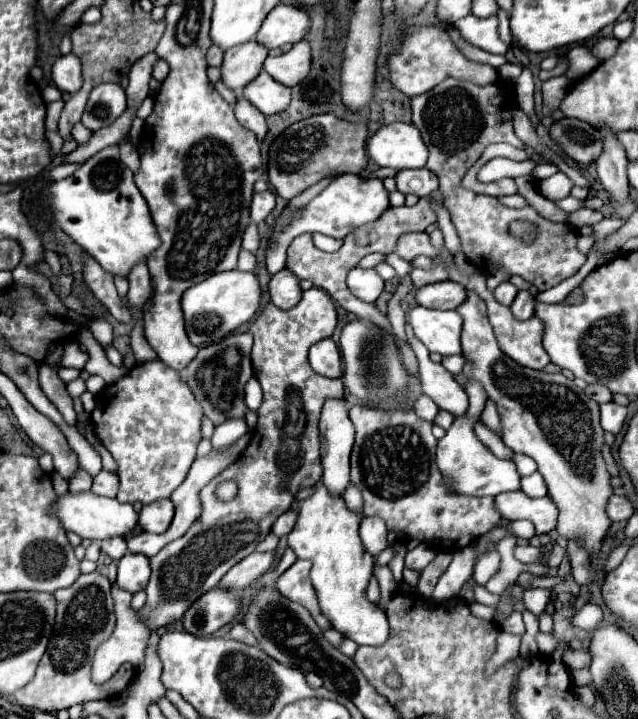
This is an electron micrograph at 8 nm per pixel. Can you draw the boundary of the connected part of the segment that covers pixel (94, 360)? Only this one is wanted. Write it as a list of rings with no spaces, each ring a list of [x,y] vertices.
[[[80,327],[78,329],[78,343],[82,343],[86,347],[88,355],[90,355],[90,359],[88,359],[86,367],[84,367],[90,375],[100,375],[106,381],[106,385],[116,383],[118,379],[122,379],[124,375],[128,375],[130,369],[126,369],[126,367],[114,367],[106,359],[102,345],[92,337],[92,333],[90,333],[88,327]]]

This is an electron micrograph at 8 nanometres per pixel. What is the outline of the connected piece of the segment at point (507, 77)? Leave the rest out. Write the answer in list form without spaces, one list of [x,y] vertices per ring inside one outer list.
[[[505,63],[498,69],[500,78],[506,82],[514,82],[521,74],[523,67],[517,64]]]

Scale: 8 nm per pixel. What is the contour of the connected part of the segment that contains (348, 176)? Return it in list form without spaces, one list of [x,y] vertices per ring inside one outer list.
[[[344,173],[344,175],[334,177],[330,181],[330,185],[322,193],[318,193],[302,209],[302,213],[296,219],[292,219],[292,223],[288,223],[288,227],[284,227],[284,231],[274,231],[272,247],[268,247],[268,251],[266,251],[268,271],[274,275],[274,273],[284,269],[286,249],[288,249],[288,245],[294,237],[312,231],[312,233],[324,233],[324,235],[342,239],[352,229],[380,219],[380,215],[388,207],[390,207],[390,197],[388,197],[388,191],[382,185],[382,179],[378,179],[378,177],[360,177],[360,175],[352,175],[352,173]]]

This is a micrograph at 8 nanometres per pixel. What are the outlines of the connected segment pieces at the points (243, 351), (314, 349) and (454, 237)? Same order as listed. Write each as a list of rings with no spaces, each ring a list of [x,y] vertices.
[[[234,333],[220,343],[200,347],[198,355],[184,369],[184,375],[188,379],[192,393],[200,401],[204,415],[210,417],[214,425],[220,425],[228,417],[244,417],[246,413],[244,385],[254,375],[252,361],[250,361],[250,349],[252,349],[252,335]]]
[[[324,339],[316,345],[312,345],[308,361],[310,361],[310,367],[318,375],[326,375],[326,377],[340,377],[342,375],[340,351],[332,339]]]
[[[432,203],[432,209],[436,211],[437,222],[444,237],[444,243],[450,253],[456,253],[460,249],[460,239],[456,229],[451,222],[450,214],[443,205]]]

